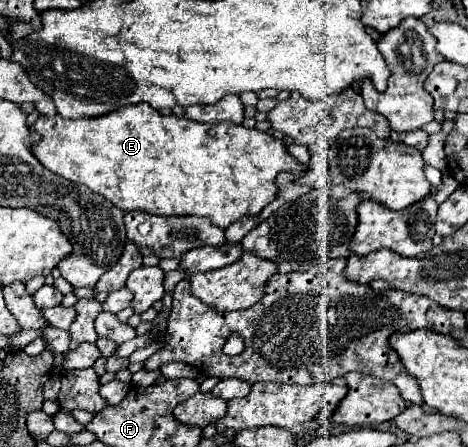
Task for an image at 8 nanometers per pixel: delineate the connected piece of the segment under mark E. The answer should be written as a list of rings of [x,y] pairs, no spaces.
[[[147,104],[127,106],[105,118],[89,120],[65,120],[59,114],[53,118],[40,115],[32,128],[43,136],[35,156],[47,170],[69,182],[87,186],[123,212],[139,210],[157,216],[203,216],[219,228],[227,228],[241,216],[257,216],[273,202],[277,196],[275,178],[279,172],[305,170],[305,166],[287,152],[283,140],[267,132],[249,130],[231,122],[201,124],[173,114],[161,116]]]

